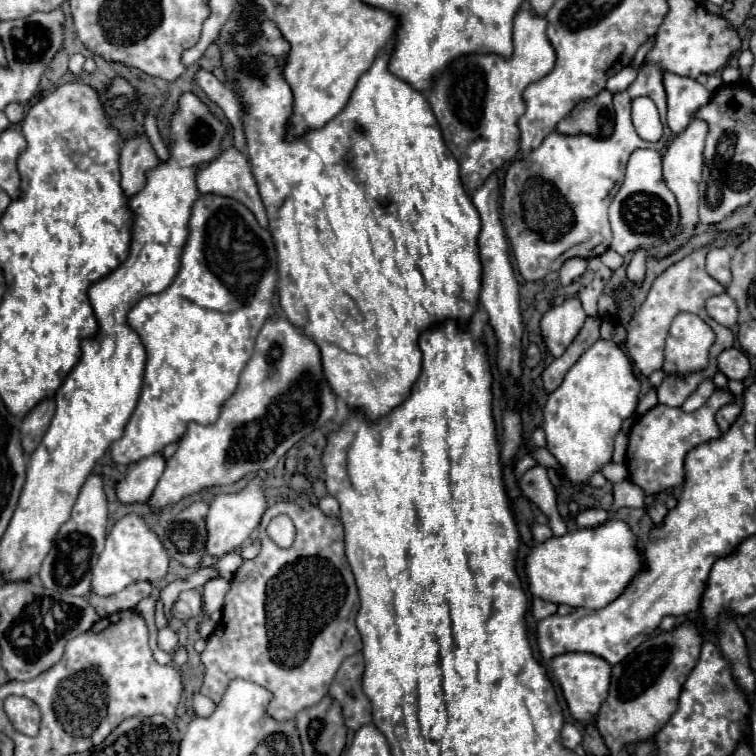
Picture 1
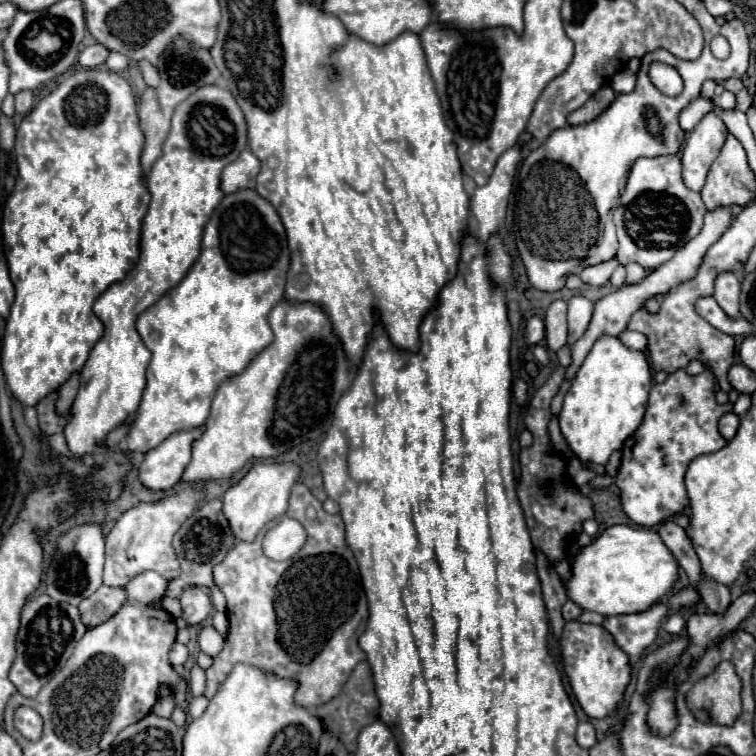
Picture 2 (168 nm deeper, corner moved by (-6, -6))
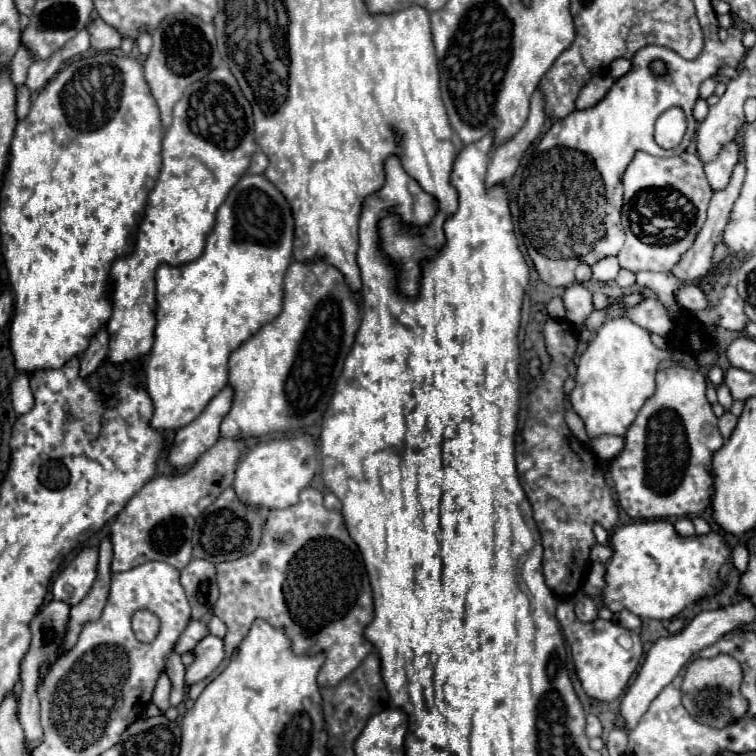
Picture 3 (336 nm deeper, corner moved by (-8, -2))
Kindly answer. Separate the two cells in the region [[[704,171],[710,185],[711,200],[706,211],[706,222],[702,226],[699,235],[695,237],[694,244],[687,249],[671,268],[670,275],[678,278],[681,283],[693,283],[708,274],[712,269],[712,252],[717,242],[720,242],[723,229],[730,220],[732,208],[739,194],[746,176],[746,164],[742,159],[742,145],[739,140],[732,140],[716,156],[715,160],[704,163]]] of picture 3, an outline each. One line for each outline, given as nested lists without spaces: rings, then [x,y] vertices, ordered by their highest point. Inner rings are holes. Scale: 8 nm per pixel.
[[[732,140],[716,156],[715,160],[704,163],[704,171],[711,193],[726,188],[731,180],[735,165],[742,161],[742,145],[739,140]]]
[[[742,160],[735,165],[735,169],[733,170],[731,180],[727,187],[719,189],[718,192],[711,193],[710,204],[706,211],[706,222],[704,222],[699,235],[695,237],[694,244],[684,252],[682,259],[679,259],[678,263],[675,263],[669,273],[674,276],[674,278],[678,278],[681,283],[693,283],[694,280],[696,281],[706,276],[710,269],[713,268],[712,252],[714,246],[717,242],[720,242],[721,235],[723,235],[723,229],[730,220],[732,208],[736,200],[739,199],[745,176],[746,164],[744,164]]]

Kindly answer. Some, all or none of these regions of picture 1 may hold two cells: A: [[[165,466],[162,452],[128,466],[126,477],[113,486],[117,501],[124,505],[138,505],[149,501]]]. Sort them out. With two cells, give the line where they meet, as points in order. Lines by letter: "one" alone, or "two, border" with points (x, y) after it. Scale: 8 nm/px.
A: one

